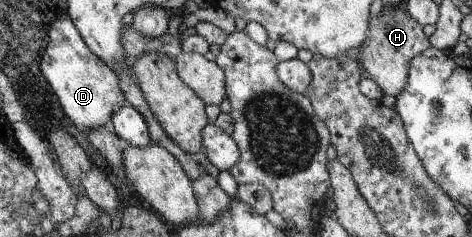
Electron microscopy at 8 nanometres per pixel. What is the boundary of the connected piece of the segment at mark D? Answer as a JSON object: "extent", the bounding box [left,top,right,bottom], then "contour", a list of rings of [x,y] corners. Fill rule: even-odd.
{"extent":[41,16,127,133],"contour":[[[59,16],[51,24],[48,36],[49,44],[41,68],[61,109],[79,131],[85,133],[95,128],[103,128],[113,118],[113,112],[127,104],[118,76],[89,50],[68,16]]]}

